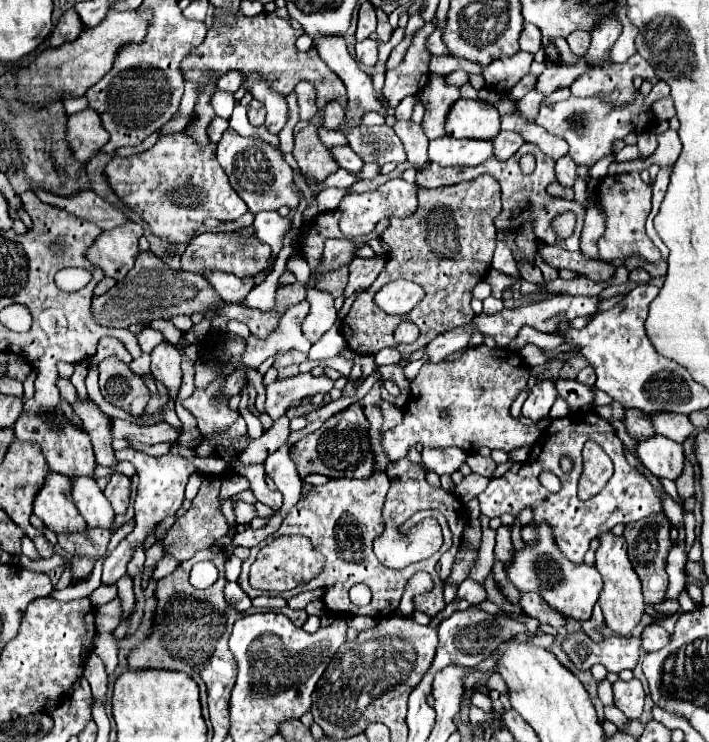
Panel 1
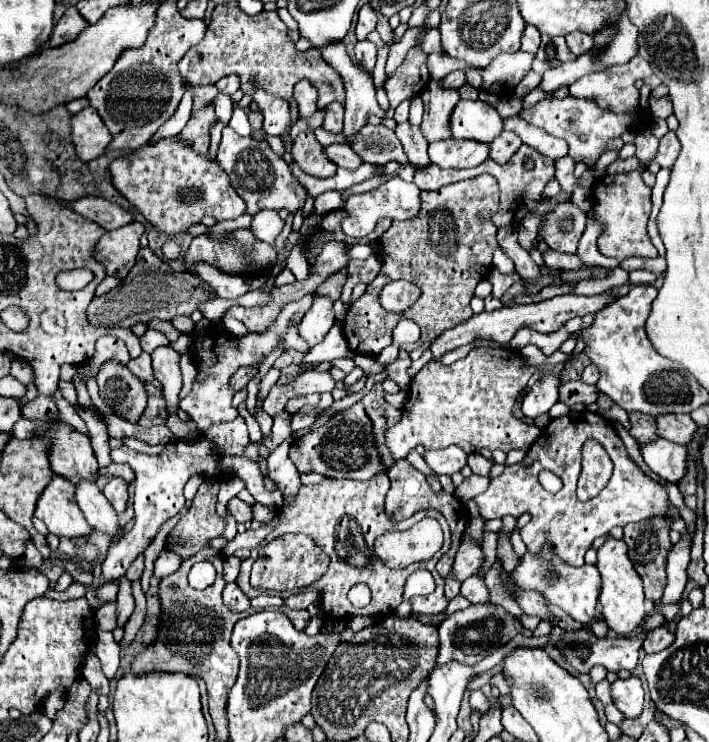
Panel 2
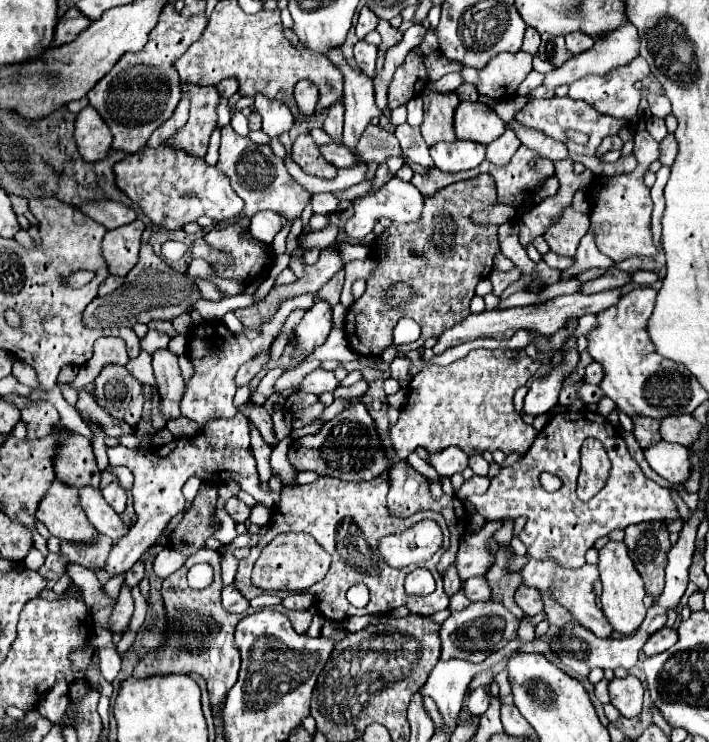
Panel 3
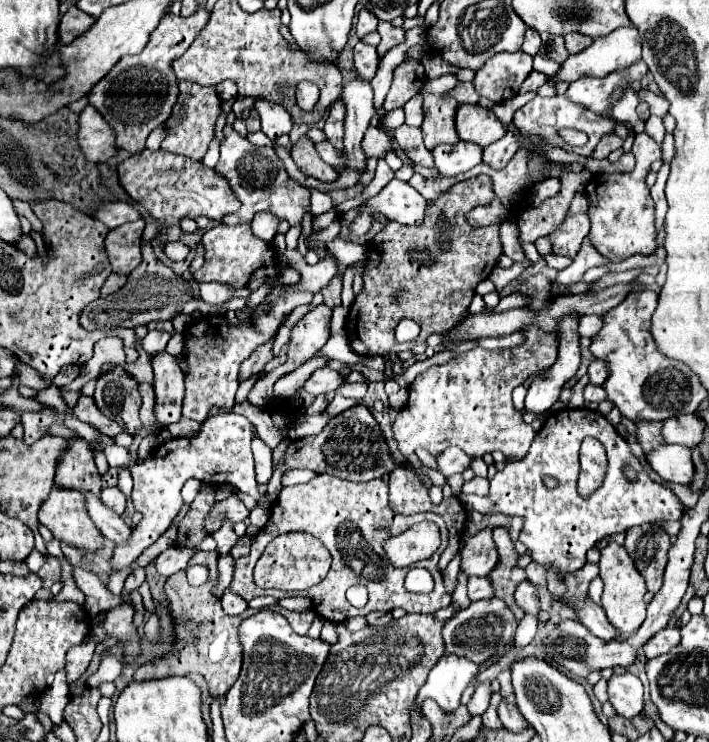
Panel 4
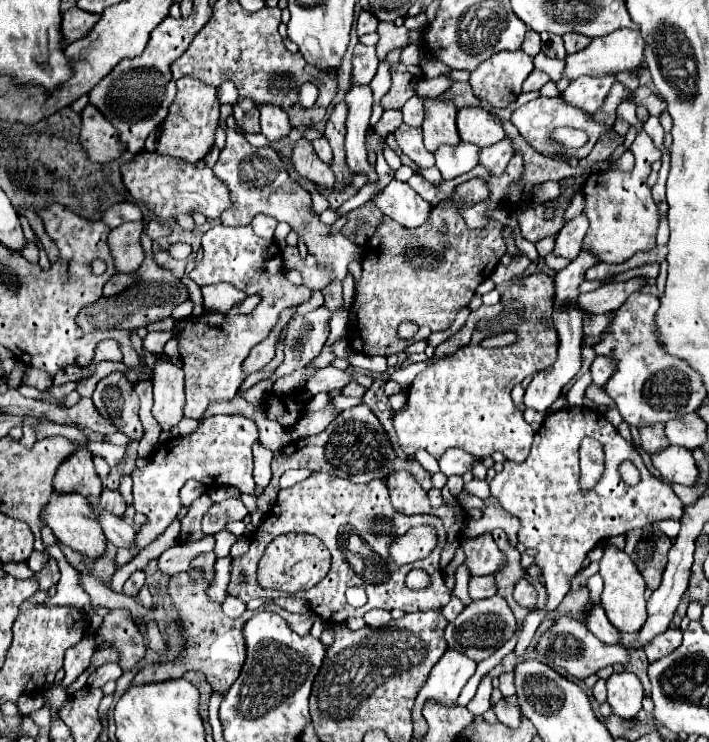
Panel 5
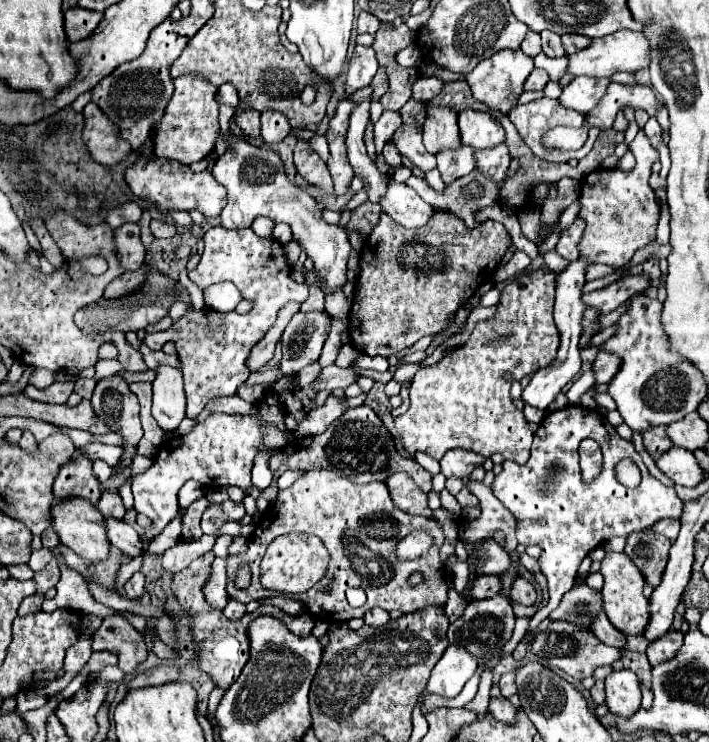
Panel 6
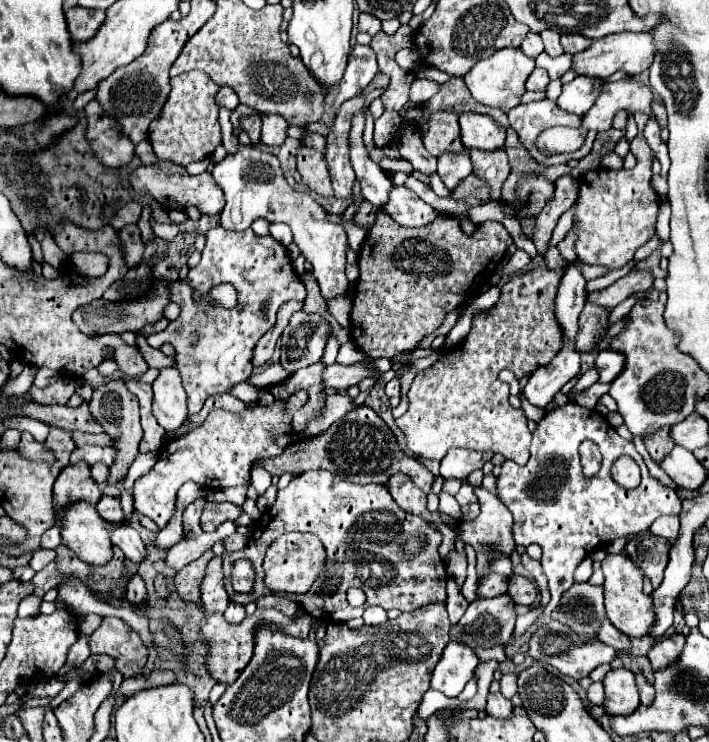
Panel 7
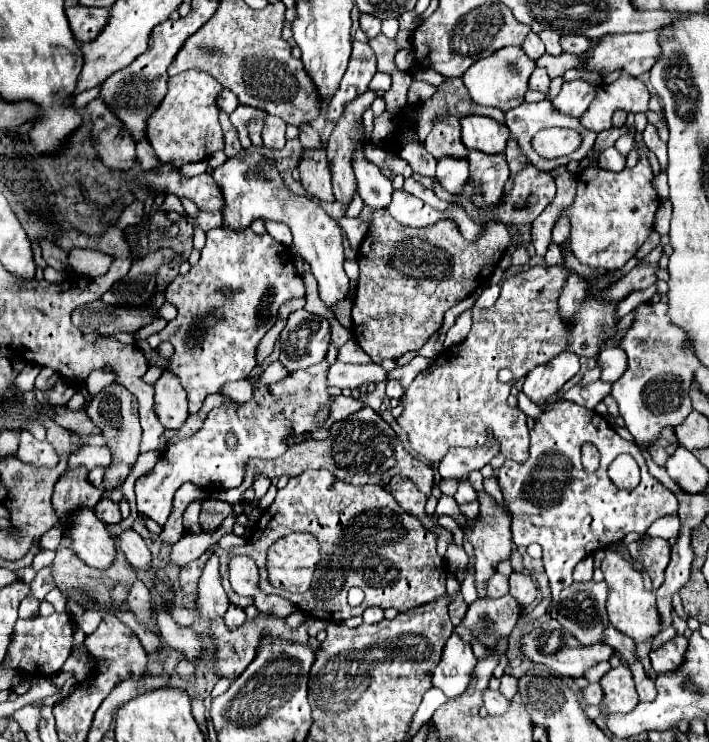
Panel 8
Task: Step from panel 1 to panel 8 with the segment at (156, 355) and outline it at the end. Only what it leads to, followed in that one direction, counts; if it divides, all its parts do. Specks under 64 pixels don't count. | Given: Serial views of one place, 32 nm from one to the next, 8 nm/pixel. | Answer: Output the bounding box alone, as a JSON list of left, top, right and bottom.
[154,368,188,428]

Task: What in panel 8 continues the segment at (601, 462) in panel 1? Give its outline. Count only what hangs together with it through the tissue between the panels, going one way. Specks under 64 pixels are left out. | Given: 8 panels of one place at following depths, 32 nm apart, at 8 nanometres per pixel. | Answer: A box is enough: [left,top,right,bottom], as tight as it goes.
[582,442,600,474]

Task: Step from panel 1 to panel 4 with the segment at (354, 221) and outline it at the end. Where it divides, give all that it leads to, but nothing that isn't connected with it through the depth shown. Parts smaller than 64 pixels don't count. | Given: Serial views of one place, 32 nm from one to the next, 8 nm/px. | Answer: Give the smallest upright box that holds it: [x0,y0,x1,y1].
[348,178,426,236]

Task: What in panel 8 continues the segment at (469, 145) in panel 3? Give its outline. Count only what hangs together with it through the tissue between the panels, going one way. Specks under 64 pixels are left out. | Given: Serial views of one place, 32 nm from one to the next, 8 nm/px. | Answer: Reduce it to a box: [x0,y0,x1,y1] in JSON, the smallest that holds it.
[436,158,470,194]

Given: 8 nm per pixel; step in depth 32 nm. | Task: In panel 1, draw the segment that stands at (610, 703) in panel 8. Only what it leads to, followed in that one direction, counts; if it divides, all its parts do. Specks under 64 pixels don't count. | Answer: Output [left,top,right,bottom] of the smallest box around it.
[614,678,644,720]

